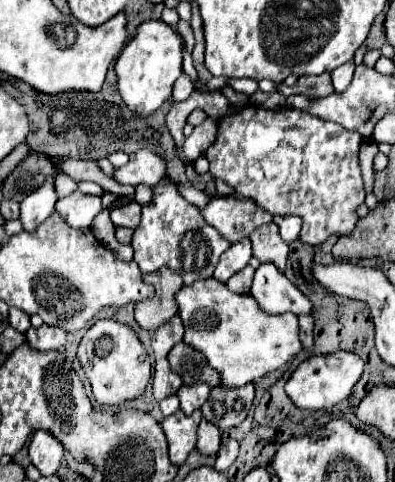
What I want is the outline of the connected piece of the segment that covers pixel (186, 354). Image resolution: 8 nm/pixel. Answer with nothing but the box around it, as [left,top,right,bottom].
[168,341,220,387]

